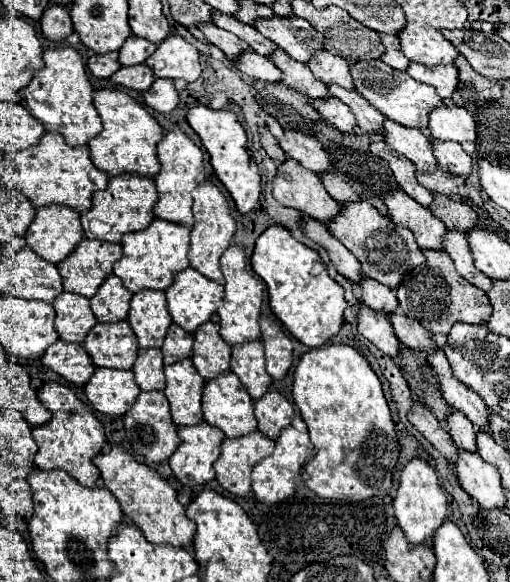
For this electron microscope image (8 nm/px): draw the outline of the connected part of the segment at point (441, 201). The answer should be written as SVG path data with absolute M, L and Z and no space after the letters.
M433 193L433 203L429 205L431 213L439 217L447 229L457 229L461 233L467 233L469 227L473 229L477 225L477 213L471 209L471 205L451 199L441 193Z

